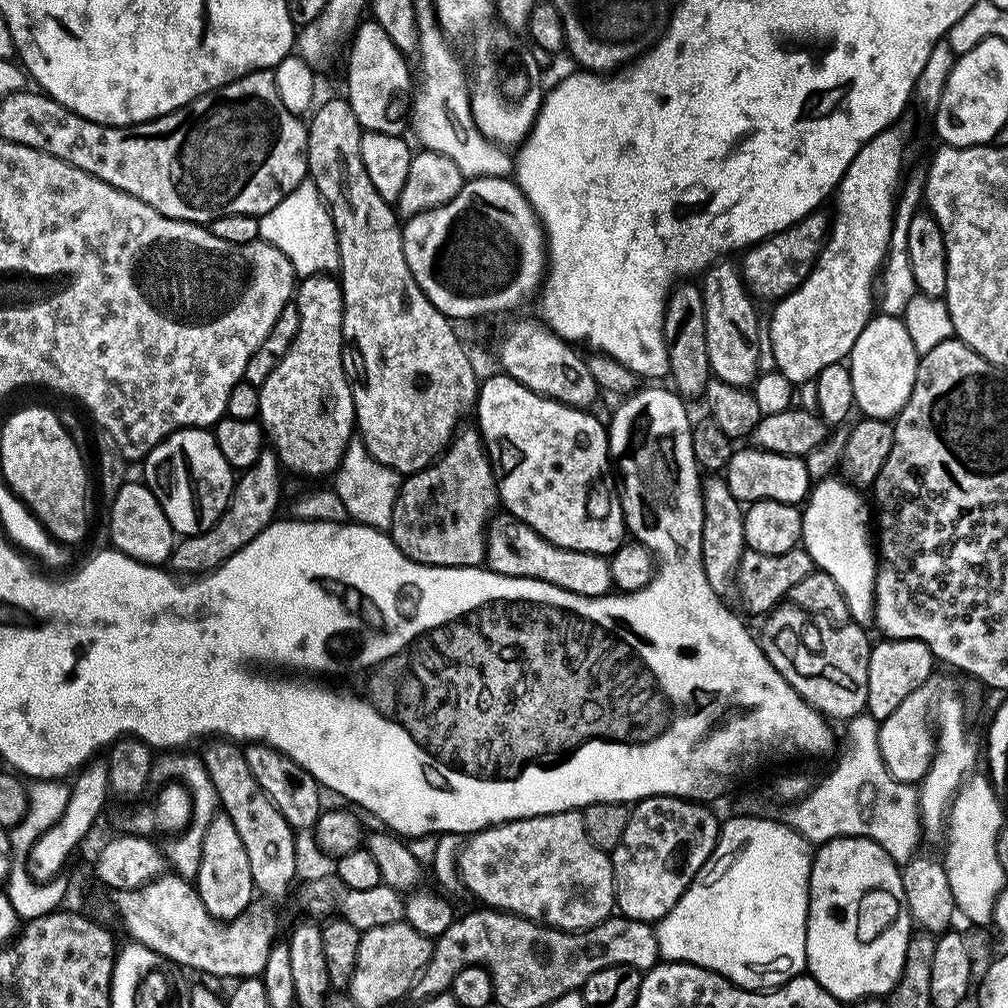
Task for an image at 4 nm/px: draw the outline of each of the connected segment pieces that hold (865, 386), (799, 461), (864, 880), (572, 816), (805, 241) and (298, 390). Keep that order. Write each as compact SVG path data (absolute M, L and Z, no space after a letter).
M884 313L873 315L870 322L866 324L865 329L859 334L857 341L854 342L848 359L855 407L862 410L861 415L863 417L890 420L900 412L913 392L919 357L920 355L915 350L914 343L901 317Z
M755 446L747 447L737 447L733 451L730 462L722 473L730 486L730 494L734 494L736 500L741 502L773 500L797 506L807 501L814 481L807 472L805 457L767 452Z
M843 836L815 849L808 875L807 975L834 994L834 998L845 1002L867 996L887 997L900 980L906 962L906 946L913 934L914 925L902 890L900 868L878 842L865 836Z
M576 810L509 820L507 824L493 824L481 832L471 833L460 845L456 870L460 873L463 891L477 896L481 905L512 912L515 916L524 916L550 928L583 930L613 915L616 908L612 857L590 842L580 812Z
M814 210L808 216L797 219L786 230L775 232L743 253L744 261L739 261L740 274L753 297L775 302L788 296L812 273L812 267L824 248L826 233L830 227L829 213Z
M332 274L303 277L296 285L294 303L300 319L298 334L286 350L286 358L274 366L270 378L259 388L258 419L287 471L331 477L356 427L352 385L344 370L344 295L339 279Z

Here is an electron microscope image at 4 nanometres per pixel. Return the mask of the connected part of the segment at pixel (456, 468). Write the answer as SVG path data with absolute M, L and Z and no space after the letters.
M475 427L463 428L453 435L446 451L437 456L429 468L411 473L401 483L400 493L394 502L394 518L390 529L392 540L406 558L419 564L439 568L479 568L485 563L484 531L498 508L496 474L479 431Z

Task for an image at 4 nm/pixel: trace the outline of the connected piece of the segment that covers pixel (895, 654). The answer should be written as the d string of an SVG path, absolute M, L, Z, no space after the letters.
M914 638L901 640L877 639L870 650L870 666L866 670L866 709L867 715L882 721L890 718L914 690L925 687L932 676L934 657L926 642Z

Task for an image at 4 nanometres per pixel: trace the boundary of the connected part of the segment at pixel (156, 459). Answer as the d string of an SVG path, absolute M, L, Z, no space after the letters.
M182 428L171 432L148 452L142 467L149 489L144 484L125 482L117 490L110 500L112 513L108 516L108 532L115 551L134 558L139 564L160 566L172 555L172 528L177 537L193 536L210 530L224 513L232 493L234 469L222 458L215 435L207 428Z

